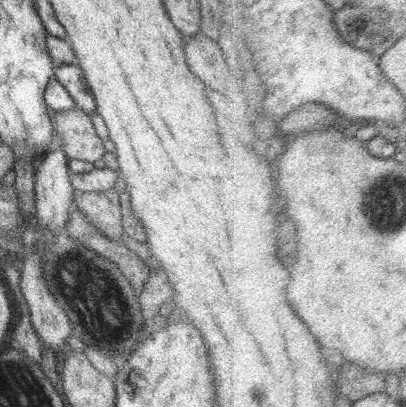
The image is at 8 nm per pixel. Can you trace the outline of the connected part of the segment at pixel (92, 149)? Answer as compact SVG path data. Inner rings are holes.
M83 110L57 112L53 126L58 144L69 159L93 163L106 154L104 142L96 135L90 115Z

